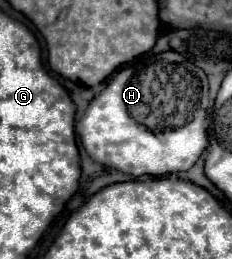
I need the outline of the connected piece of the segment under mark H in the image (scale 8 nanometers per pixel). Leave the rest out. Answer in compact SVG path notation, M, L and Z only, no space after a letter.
M171 50L163 54L145 54L135 64L115 72L115 82L107 82L105 90L91 100L85 116L75 124L75 132L81 138L85 152L95 162L107 168L115 168L131 176L143 174L165 176L171 172L189 170L203 154L207 146L207 130L205 130L207 100L209 100L207 76L199 66L195 66L193 62Z

